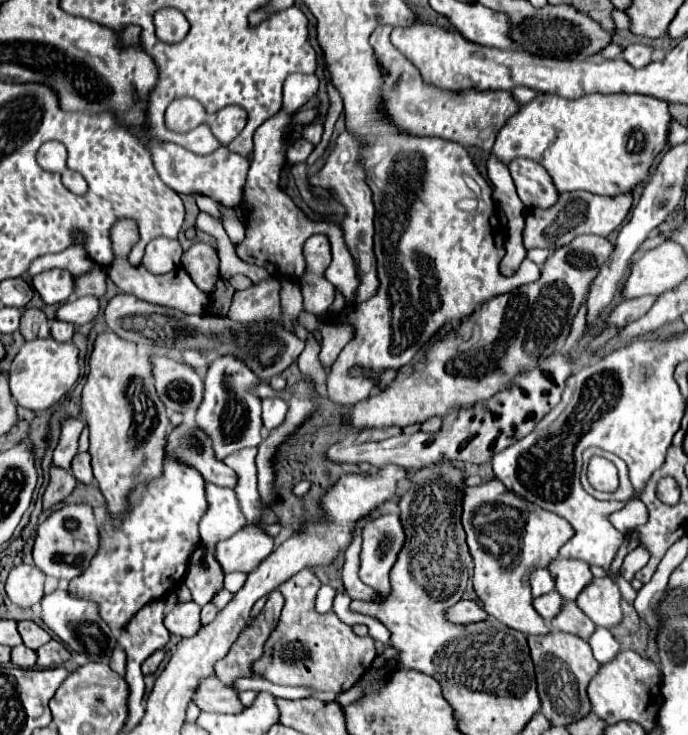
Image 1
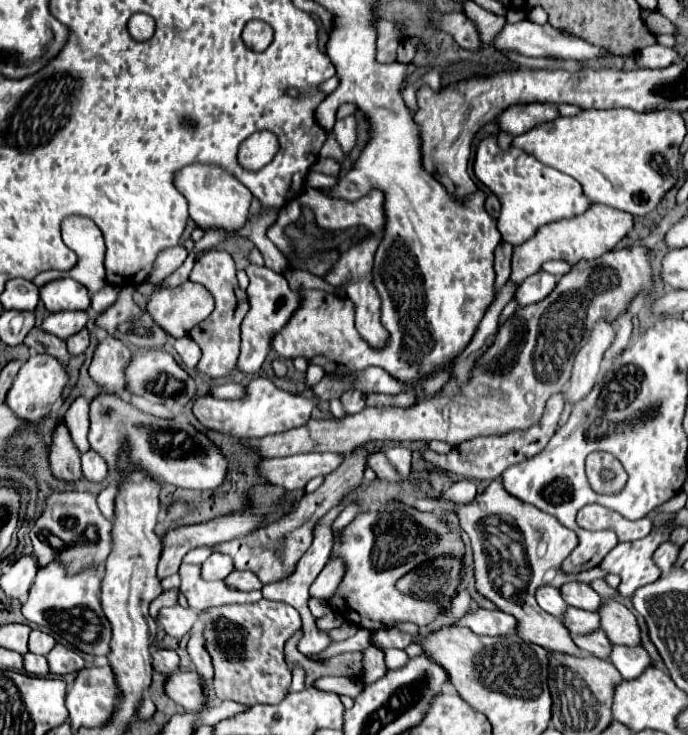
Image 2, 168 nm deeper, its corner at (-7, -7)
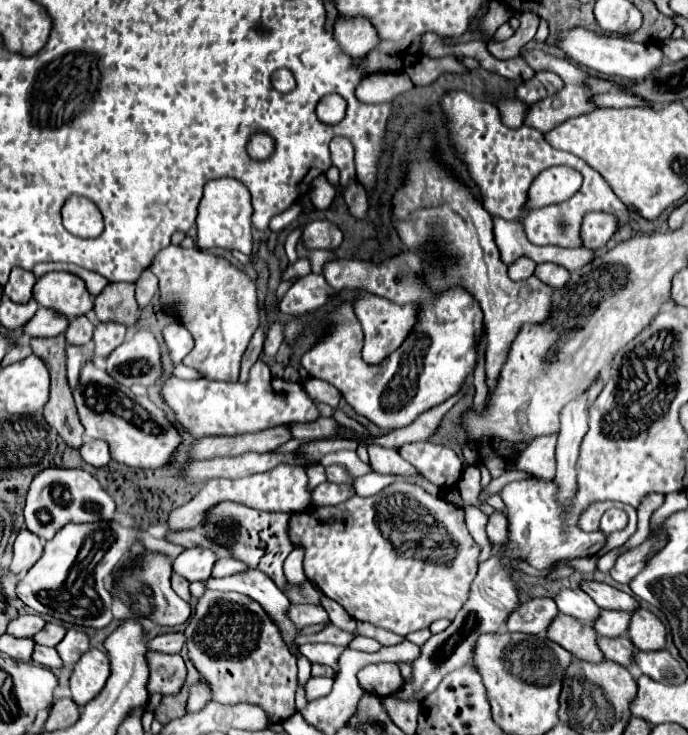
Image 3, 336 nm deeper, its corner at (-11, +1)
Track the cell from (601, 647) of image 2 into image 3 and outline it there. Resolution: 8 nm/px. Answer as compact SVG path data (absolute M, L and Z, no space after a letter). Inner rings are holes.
M622 636L622 638L616 638L616 640L608 640L608 638L598 638L598 646L600 650L604 652L606 660L612 660L624 668L628 668L632 662L634 662L634 654L636 654L636 648L632 644L630 638Z

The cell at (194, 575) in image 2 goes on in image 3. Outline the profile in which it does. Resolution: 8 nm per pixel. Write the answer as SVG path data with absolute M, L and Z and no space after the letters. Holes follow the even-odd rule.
M246 568L246 570L238 572L238 574L226 576L226 578L210 578L210 580L206 582L206 586L208 586L210 590L224 590L224 592L236 590L236 592L248 594L252 600L260 602L260 606L262 606L262 608L274 618L274 622L278 624L278 628L280 628L280 632L282 632L282 638L284 638L284 642L290 646L292 654L296 654L294 648L292 648L292 640L296 638L296 628L294 628L294 624L292 624L292 622L288 620L288 616L286 616L286 610L288 610L288 606L290 606L290 600L286 598L284 592L280 592L280 588L276 588L276 584L272 584L272 580L270 580L268 576L264 576L264 572L258 572L258 570L254 570L254 568Z

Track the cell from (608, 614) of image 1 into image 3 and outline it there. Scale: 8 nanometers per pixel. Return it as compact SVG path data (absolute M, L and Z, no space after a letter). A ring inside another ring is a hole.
M638 608L632 612L632 626L628 630L632 644L642 652L664 650L666 646L666 628L664 624L648 610Z

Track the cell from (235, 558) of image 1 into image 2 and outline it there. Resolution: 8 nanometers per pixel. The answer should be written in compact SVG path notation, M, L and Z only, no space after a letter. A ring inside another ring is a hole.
M212 554L204 564L202 564L202 576L206 580L224 580L230 572L234 572L234 562L226 554Z

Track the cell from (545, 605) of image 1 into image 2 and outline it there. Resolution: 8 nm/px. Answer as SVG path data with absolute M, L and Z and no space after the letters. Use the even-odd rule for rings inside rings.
M568 608L562 616L562 624L568 628L570 634L586 634L598 630L598 616L596 612Z

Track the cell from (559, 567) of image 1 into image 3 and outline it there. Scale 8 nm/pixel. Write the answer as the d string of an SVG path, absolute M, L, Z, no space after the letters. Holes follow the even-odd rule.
M584 582L582 584L584 592L588 592L604 610L624 610L624 612L634 612L638 610L638 600L622 590L616 590L608 584L602 582Z

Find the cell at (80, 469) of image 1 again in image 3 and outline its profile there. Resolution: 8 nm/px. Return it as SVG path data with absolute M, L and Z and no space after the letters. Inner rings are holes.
M86 440L80 448L80 454L88 464L96 468L106 466L110 462L110 446L104 440Z

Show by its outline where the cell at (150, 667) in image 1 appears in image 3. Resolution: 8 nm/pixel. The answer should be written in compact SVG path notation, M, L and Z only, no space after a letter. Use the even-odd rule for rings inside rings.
M168 632L168 634L160 634L150 642L150 648L156 652L164 652L164 654L178 654L184 646L186 638L180 632Z

